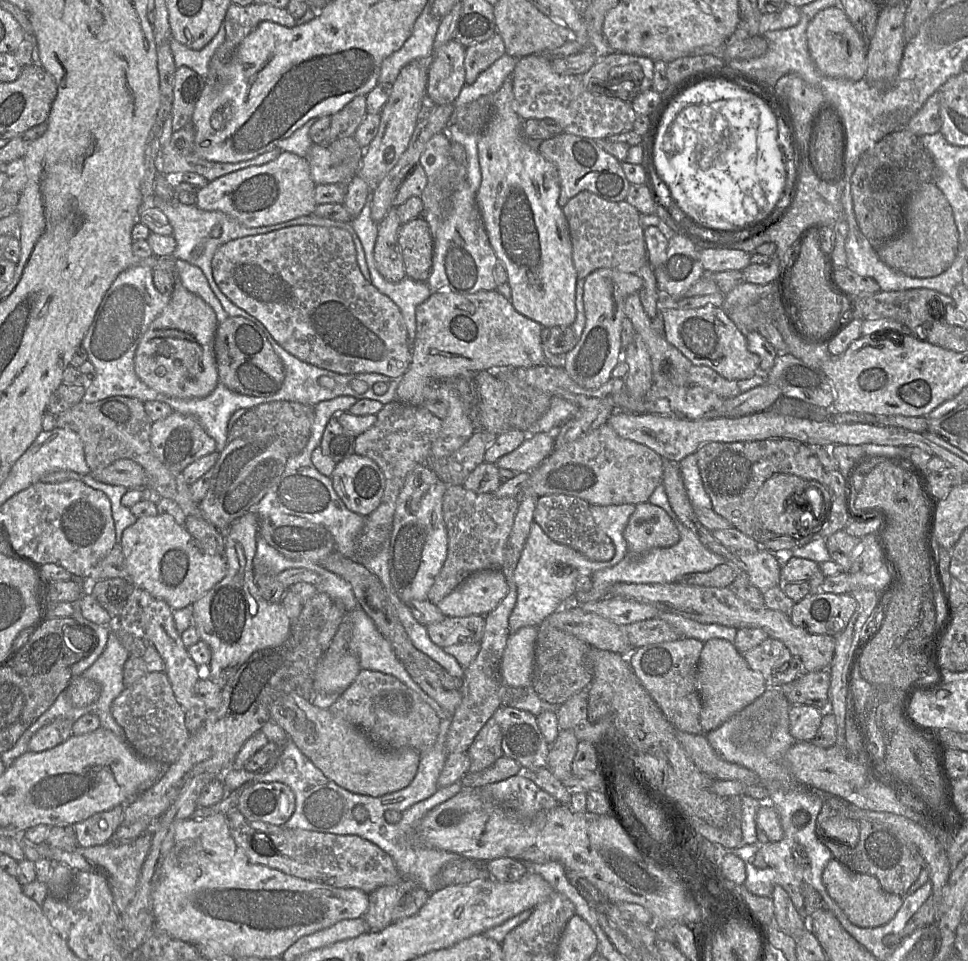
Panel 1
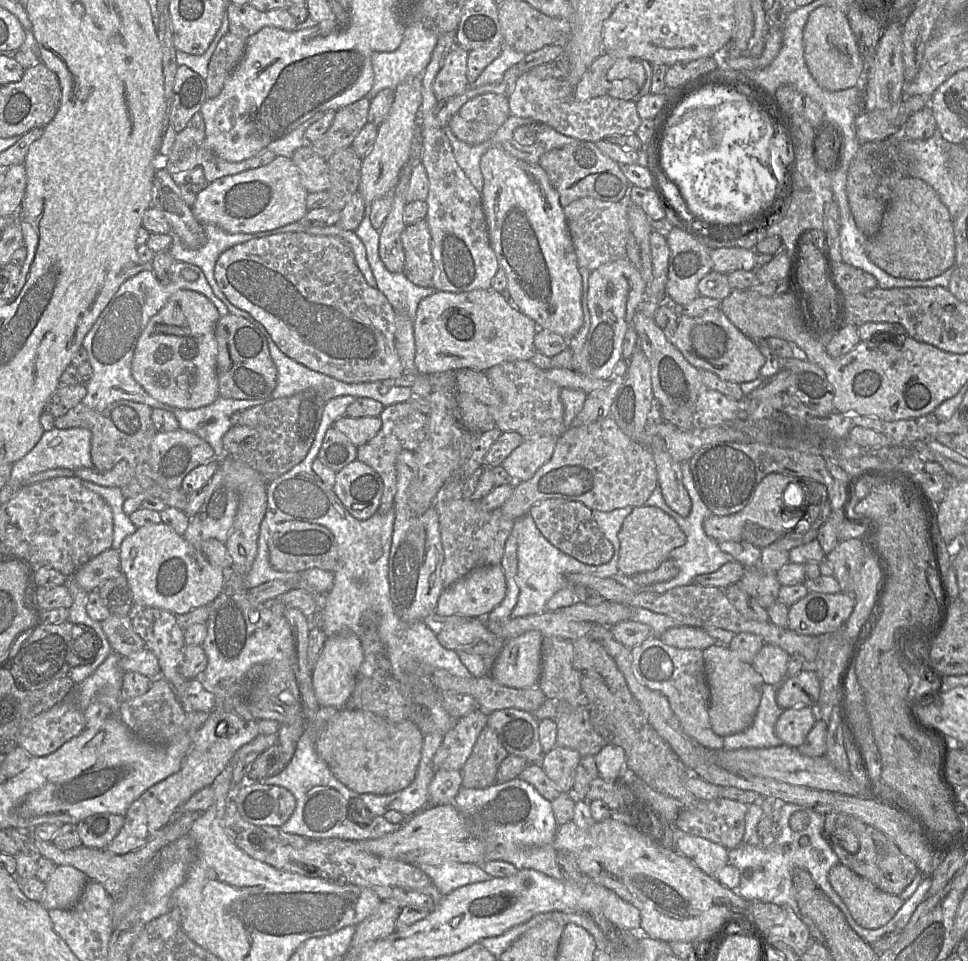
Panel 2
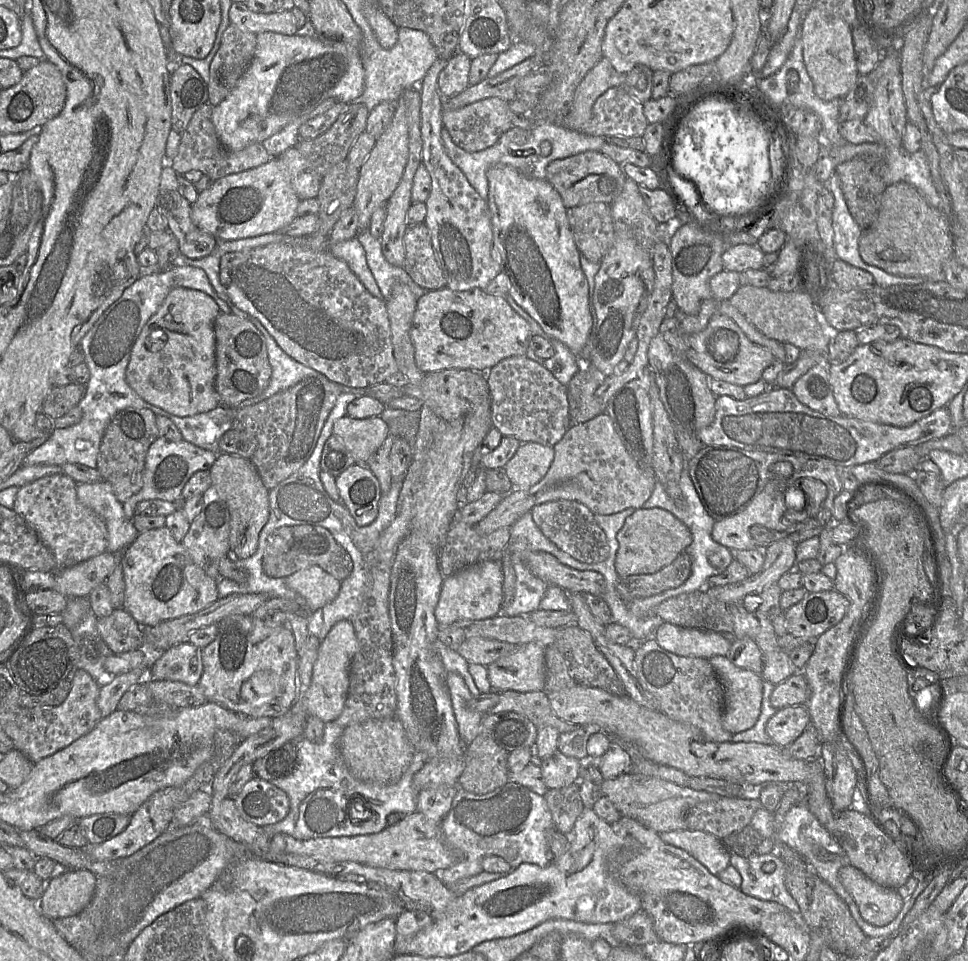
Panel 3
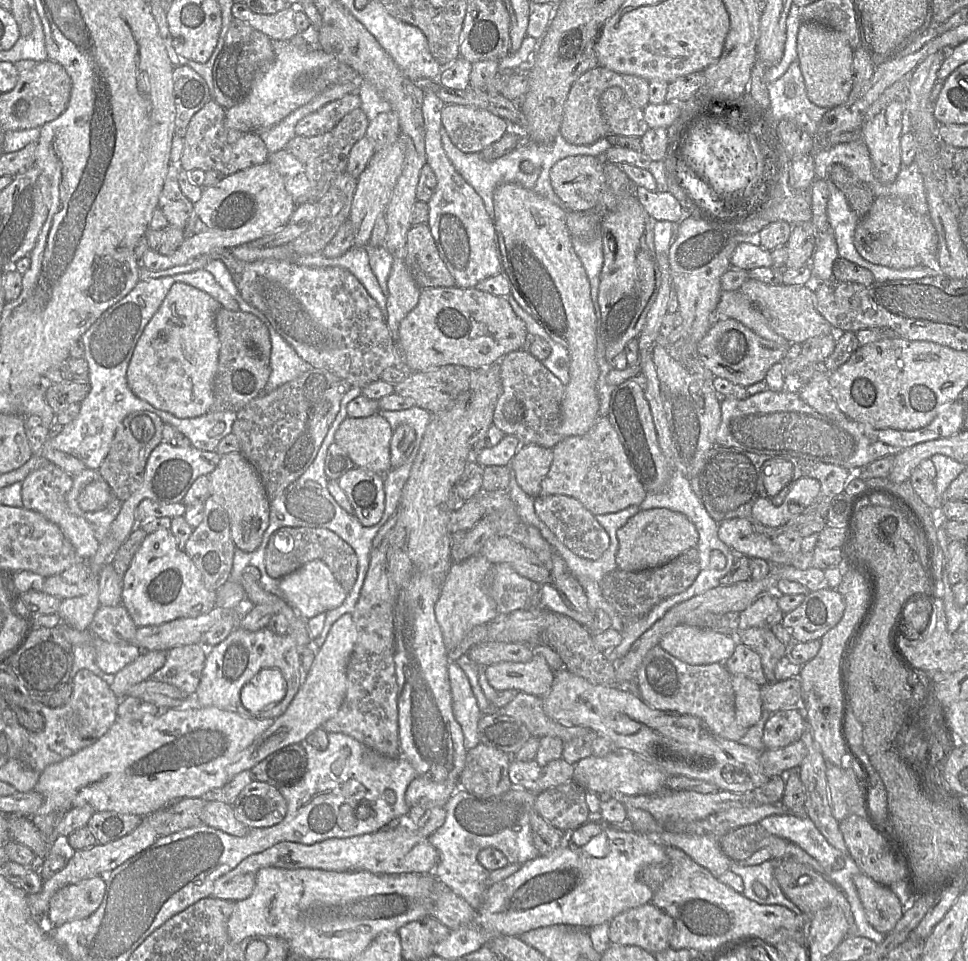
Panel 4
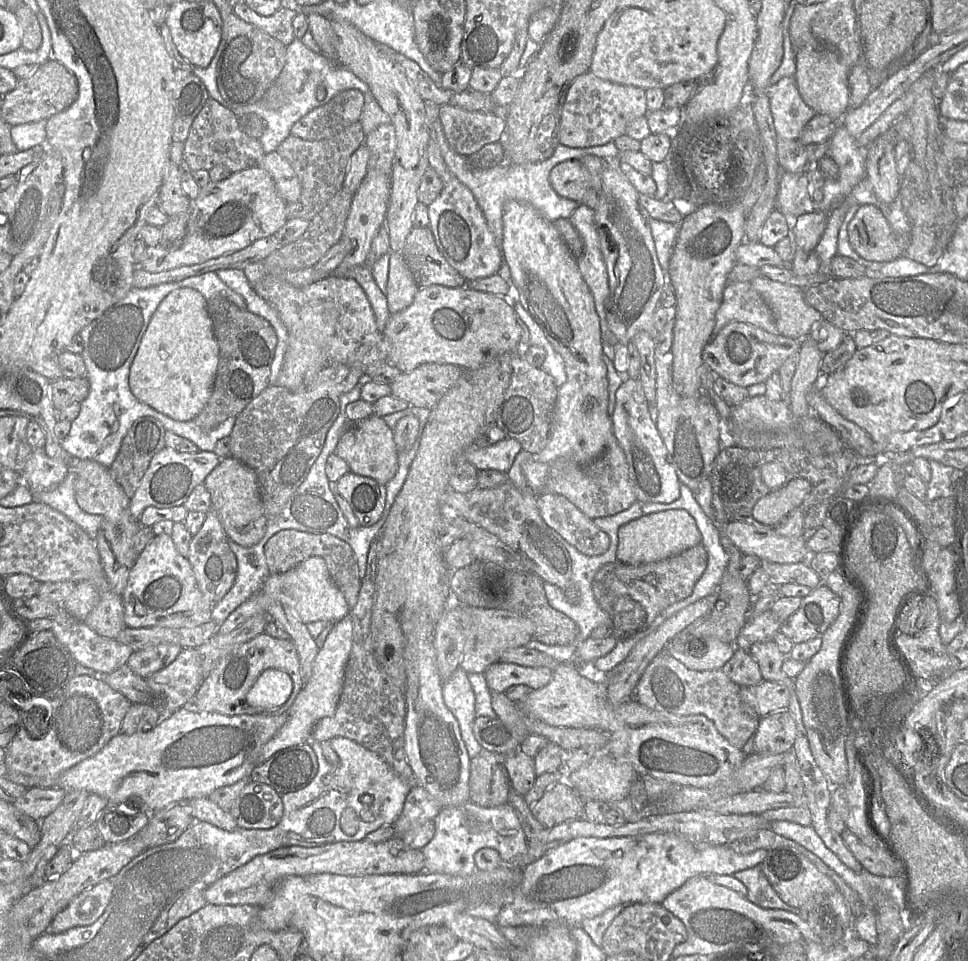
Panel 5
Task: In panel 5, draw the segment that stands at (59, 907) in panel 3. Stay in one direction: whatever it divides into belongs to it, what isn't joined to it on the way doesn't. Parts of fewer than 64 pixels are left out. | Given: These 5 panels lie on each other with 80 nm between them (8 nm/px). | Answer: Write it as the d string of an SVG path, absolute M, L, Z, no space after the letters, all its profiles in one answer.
M110 879L84 890L54 917L48 932L59 934L74 927L93 924L105 911L112 893L113 882Z

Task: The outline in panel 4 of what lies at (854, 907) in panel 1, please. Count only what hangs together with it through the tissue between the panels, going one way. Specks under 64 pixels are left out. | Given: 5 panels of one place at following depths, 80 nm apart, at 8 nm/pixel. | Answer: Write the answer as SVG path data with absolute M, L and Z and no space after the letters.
M862 873L856 874L853 882L868 922L877 931L889 934L904 914L904 906L897 895Z

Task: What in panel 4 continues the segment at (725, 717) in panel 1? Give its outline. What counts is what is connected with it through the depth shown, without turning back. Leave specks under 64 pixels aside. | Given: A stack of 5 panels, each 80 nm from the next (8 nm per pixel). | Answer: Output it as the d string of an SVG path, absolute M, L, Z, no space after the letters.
M732 675L731 681L735 693L736 721L749 729L762 715L761 686L742 675Z

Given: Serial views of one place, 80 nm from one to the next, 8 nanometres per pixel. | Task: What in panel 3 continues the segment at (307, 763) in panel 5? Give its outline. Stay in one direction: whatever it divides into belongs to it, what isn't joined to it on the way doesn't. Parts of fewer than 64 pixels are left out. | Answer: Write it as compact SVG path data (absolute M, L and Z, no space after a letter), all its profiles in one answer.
M287 742L252 763L252 778L265 781L289 776L298 763L296 742Z

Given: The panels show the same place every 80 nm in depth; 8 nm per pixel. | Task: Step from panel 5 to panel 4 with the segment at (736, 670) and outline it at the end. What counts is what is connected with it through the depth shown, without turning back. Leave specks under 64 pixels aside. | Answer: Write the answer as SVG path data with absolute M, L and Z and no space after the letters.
M737 643L733 655L724 664L731 675L745 676L761 687L768 683L759 654L742 643Z

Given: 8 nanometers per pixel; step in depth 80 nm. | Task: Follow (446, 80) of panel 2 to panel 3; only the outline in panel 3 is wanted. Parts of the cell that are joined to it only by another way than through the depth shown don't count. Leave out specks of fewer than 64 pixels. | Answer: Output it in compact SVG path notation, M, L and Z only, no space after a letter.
M457 51L451 56L438 76L438 88L444 98L457 95L469 86L471 59Z

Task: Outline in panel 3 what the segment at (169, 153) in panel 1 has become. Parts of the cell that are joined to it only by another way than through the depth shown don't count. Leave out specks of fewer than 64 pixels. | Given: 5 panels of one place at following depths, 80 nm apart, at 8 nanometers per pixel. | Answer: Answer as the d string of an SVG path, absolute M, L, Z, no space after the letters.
M206 103L198 109L193 114L187 129L182 133L178 153L170 160L171 167L179 175L184 175L190 170L199 170L213 181L216 181L233 173L259 167L271 159L262 143L253 143L238 151L227 149L221 143L212 123L213 107Z

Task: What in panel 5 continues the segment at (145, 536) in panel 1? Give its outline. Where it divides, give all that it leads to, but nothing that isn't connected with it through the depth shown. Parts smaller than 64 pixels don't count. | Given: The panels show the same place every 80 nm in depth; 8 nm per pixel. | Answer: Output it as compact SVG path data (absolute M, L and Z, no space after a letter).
M167 534L155 535L138 555L122 600L128 628L195 627L211 621L213 605L200 591L189 560L177 551Z

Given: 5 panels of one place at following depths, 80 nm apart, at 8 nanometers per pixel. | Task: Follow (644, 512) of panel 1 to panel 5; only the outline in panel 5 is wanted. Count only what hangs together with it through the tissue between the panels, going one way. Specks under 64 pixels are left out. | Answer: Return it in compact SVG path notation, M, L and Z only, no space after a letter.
M684 509L646 514L618 529L616 557L625 564L641 564L664 560L701 544L701 533L695 519Z

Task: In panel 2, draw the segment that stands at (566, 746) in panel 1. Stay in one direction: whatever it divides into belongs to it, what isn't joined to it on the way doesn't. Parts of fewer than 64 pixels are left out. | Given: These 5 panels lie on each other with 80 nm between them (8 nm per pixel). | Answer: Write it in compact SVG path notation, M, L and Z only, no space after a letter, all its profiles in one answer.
M556 745L544 754L540 766L561 792L570 792L575 783L581 755L578 751Z

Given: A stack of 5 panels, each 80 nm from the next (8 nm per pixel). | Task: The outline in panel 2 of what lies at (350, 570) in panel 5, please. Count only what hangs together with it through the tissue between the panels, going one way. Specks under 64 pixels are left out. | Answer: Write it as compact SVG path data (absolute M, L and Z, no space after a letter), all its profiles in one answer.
M304 521L278 523L268 538L271 566L283 572L301 573L307 569L321 569L335 573L340 565L338 545L333 534L324 526Z

